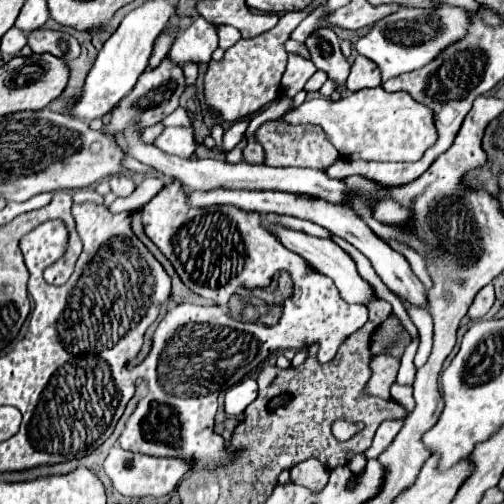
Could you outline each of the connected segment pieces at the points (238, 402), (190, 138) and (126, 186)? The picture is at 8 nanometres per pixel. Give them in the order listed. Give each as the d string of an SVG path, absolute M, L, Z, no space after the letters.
M244 377L242 381L238 381L230 389L226 389L224 413L230 415L230 417L236 417L236 415L244 413L244 409L256 399L256 395L258 395L256 381L250 379L250 377Z
M164 127L164 131L156 137L154 145L168 155L190 159L196 149L194 131L190 127Z
M116 175L116 177L110 177L110 187L116 197L128 197L136 185L128 175Z

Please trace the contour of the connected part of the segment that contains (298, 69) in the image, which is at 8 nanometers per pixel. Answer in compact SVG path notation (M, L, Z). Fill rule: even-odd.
M290 53L284 77L282 77L282 89L284 89L284 93L298 93L298 91L302 91L304 83L314 73L316 73L316 67L312 65L312 61Z

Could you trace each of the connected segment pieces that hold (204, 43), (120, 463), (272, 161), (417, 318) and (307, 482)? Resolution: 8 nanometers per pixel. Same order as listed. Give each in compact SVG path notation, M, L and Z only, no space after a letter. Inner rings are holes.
M198 17L186 31L182 31L176 37L174 45L170 47L168 59L178 67L184 67L186 63L202 65L210 61L210 55L216 47L218 47L216 27Z
M118 445L110 449L110 455L106 457L104 471L110 477L112 485L126 497L162 497L172 493L180 479L192 469L192 459L172 459L172 457L150 457L140 453L130 453L120 449Z
M270 121L264 123L256 131L258 143L266 151L266 165L270 167L312 167L312 169L328 169L336 159L340 157L338 151L328 143L324 137L324 131L318 125L304 125L304 127L292 127L286 123Z
M402 301L404 307L408 309L408 315L412 319L412 323L416 325L418 333L420 333L420 345L418 345L418 351L416 351L416 357L414 357L414 365L420 368L426 363L428 355L430 355L430 349L432 349L432 329L434 329L434 323L432 323L432 317L428 315L428 311L414 311L414 307L408 303L408 301Z
M306 459L300 465L290 469L290 479L296 485L302 485L311 491L318 492L328 483L328 471L318 459Z

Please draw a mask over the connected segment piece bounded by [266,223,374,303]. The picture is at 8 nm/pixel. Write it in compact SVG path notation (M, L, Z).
M266 223L266 227L268 227L268 231L272 231L274 237L278 237L278 239L282 241L284 247L288 247L288 249L294 251L294 253L298 253L298 255L304 257L308 263L312 263L320 273L324 273L326 277L330 277L330 279L336 283L336 287L338 287L338 291L340 291L340 295L342 295L344 301L348 301L348 303L368 303L368 301L370 301L370 295L374 293L372 285L368 285L368 283L358 275L356 263L352 261L352 257L350 257L346 251L342 251L336 243L332 243L330 239L310 237L310 235L306 235L306 233L302 233L302 231L294 231L294 229L284 227L284 225L280 225L280 223Z

